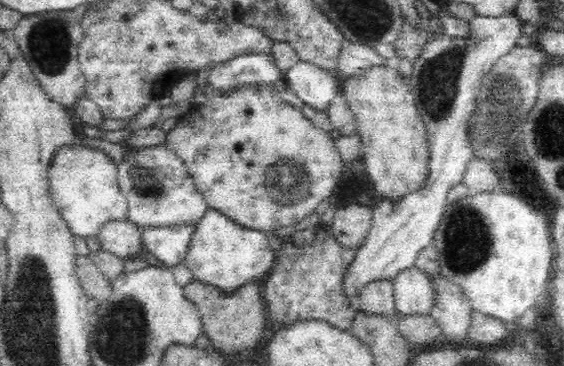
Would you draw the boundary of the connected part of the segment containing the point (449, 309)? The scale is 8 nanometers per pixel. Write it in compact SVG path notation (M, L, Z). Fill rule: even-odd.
M443 276L433 279L442 288L442 295L439 295L438 307L435 307L432 317L444 334L446 345L461 348L470 339L475 312L472 302L455 283L447 281Z

